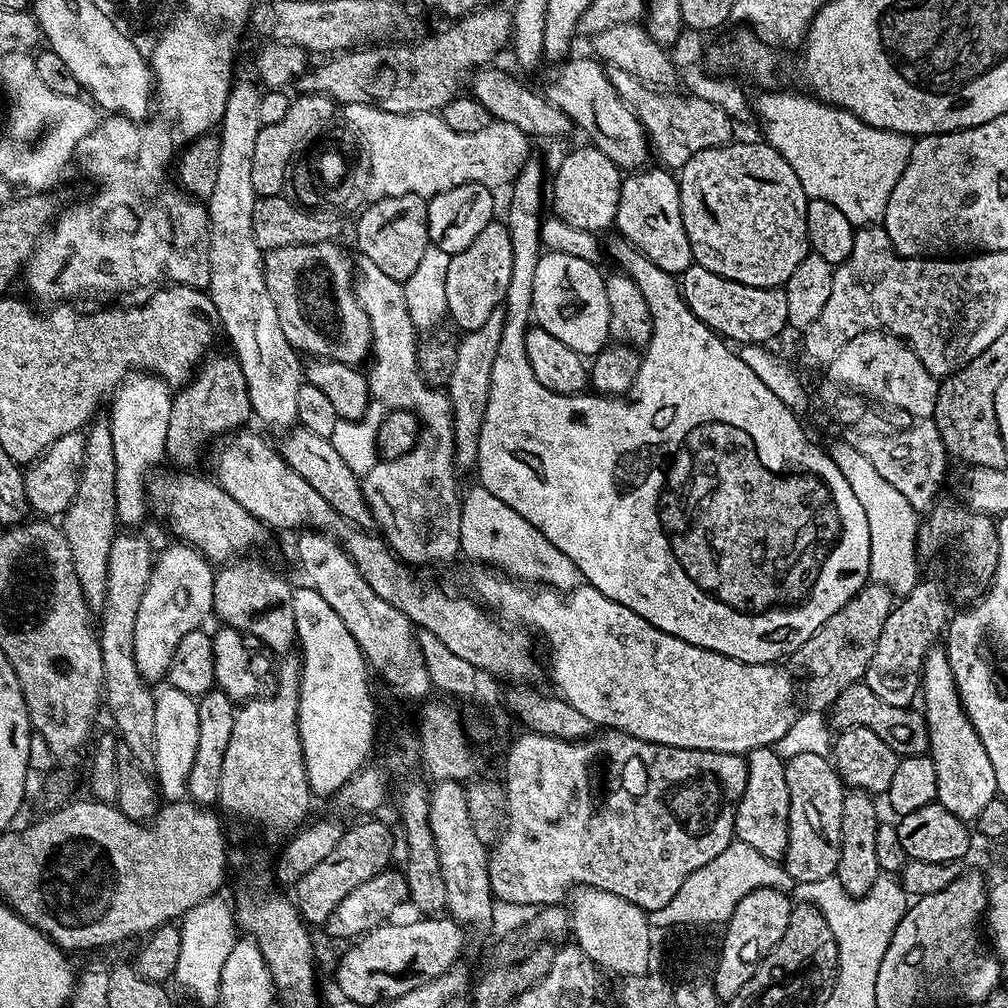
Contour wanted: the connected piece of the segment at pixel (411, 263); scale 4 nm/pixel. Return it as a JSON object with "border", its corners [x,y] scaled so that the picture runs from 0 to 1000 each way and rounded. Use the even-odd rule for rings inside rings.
{"border":[[[399,192],[398,194],[388,194],[387,196],[379,196],[378,198],[370,198],[364,204],[366,206],[358,212],[357,219],[353,222],[353,242],[357,245],[357,248],[355,248],[356,253],[367,256],[367,260],[371,260],[371,264],[375,264],[375,268],[379,268],[379,272],[387,272],[387,276],[391,276],[398,280],[403,279],[411,272],[411,268],[415,265],[415,260],[420,257],[420,252],[423,251],[427,243],[425,236],[425,198],[415,192]]]}

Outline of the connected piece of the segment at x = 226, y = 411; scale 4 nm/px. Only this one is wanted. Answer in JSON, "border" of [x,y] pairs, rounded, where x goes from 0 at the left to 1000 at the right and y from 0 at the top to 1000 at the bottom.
{"border":[[[223,349],[207,352],[194,366],[190,376],[172,392],[165,427],[165,452],[175,459],[172,461],[176,465],[193,465],[206,437],[213,433],[225,434],[231,427],[241,426],[246,416],[251,416],[244,371],[240,371],[240,363],[233,352]]]}

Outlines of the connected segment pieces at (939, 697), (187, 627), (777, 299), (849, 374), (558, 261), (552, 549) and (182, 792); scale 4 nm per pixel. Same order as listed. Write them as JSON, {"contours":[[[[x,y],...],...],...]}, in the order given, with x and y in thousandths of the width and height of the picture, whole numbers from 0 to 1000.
{"contours":[[[[926,641],[919,649],[913,681],[915,698],[917,694],[915,699],[917,715],[921,717],[923,728],[921,745],[927,756],[927,765],[931,768],[929,793],[951,813],[967,814],[968,810],[974,808],[974,800],[989,793],[986,760],[982,760],[982,752],[954,700],[946,669],[942,665],[940,649],[936,642]]],[[[171,538],[168,544],[158,545],[154,553],[149,577],[145,581],[145,589],[141,589],[141,598],[137,600],[137,610],[133,616],[133,655],[137,657],[137,669],[151,681],[162,676],[169,665],[169,657],[173,657],[173,645],[177,645],[177,637],[185,633],[185,629],[195,626],[205,611],[211,610],[212,573],[214,567],[211,561],[194,544],[186,538]]],[[[687,261],[674,275],[675,288],[679,292],[679,298],[685,304],[685,308],[702,325],[706,326],[711,333],[719,338],[737,343],[739,341],[761,342],[777,325],[783,324],[782,313],[780,312],[780,292],[777,285],[773,286],[749,286],[740,284],[736,280],[728,280],[700,268],[695,262]]],[[[870,327],[845,335],[825,357],[821,368],[827,378],[847,386],[854,394],[897,407],[906,416],[924,416],[928,412],[930,376],[923,372],[905,345],[885,330]]],[[[541,249],[530,268],[528,285],[528,313],[537,325],[546,327],[550,335],[562,339],[565,347],[574,349],[580,355],[586,355],[604,340],[603,324],[605,323],[605,304],[601,304],[601,284],[599,274],[592,263],[577,260],[577,256],[565,256],[565,252],[554,252]]],[[[475,482],[459,489],[456,498],[456,547],[462,553],[480,562],[495,563],[513,575],[529,579],[543,579],[554,587],[567,587],[576,582],[577,572],[573,562],[542,535],[514,506],[506,506],[502,498],[490,494],[486,486]]],[[[170,681],[164,684],[163,688],[160,686],[156,689],[153,704],[153,773],[164,795],[182,794],[187,784],[188,760],[192,760],[192,744],[196,744],[196,704],[191,691]]]]}

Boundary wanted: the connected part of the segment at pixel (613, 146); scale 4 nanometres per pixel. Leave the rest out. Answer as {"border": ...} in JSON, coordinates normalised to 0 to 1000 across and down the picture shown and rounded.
{"border":[[[561,59],[553,66],[557,67],[549,73],[548,80],[542,88],[544,100],[554,109],[561,111],[568,124],[572,128],[576,127],[587,138],[584,140],[589,146],[597,149],[597,153],[601,153],[601,157],[605,157],[605,161],[609,161],[612,167],[616,169],[638,168],[644,162],[645,140],[637,121],[627,112],[625,105],[617,101],[617,97],[609,89],[603,72],[594,59],[567,59]]]}

